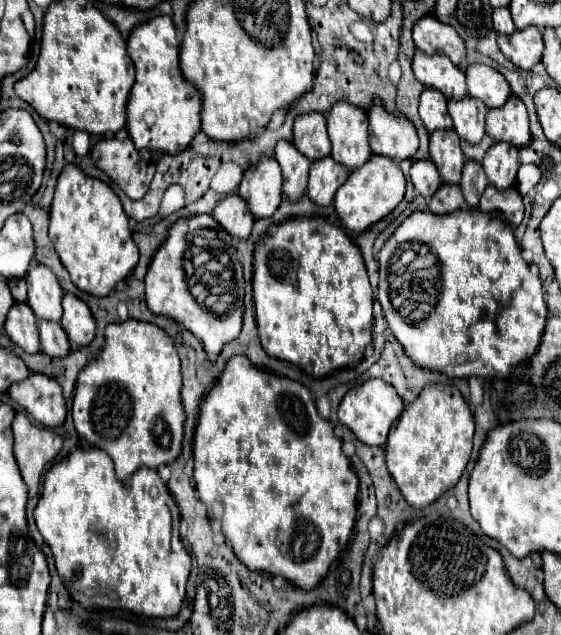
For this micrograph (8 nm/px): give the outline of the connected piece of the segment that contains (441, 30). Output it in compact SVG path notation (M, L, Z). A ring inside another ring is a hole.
M424 16L414 26L414 42L416 48L428 54L442 54L448 56L452 64L458 62L466 54L464 40L456 34L456 30L444 22L438 22L436 16Z

